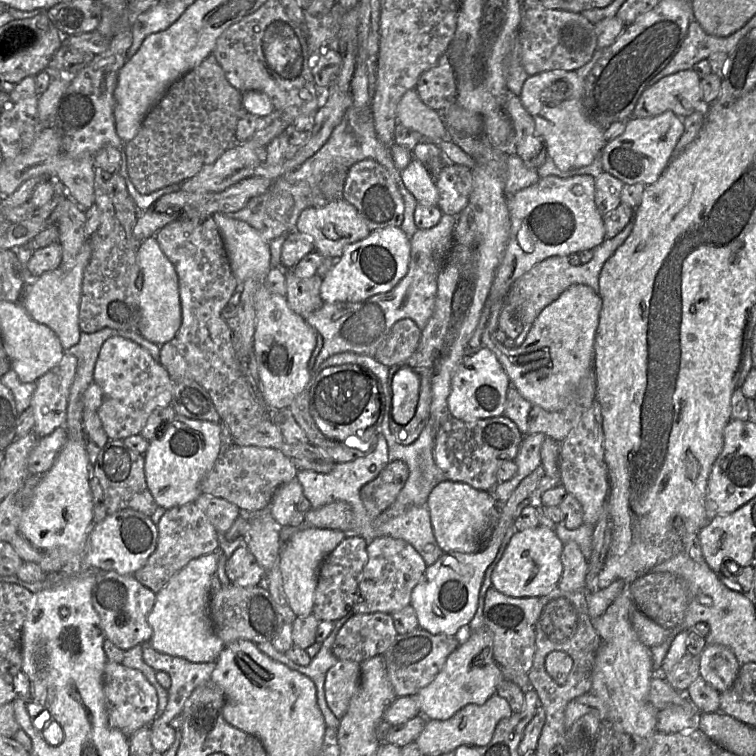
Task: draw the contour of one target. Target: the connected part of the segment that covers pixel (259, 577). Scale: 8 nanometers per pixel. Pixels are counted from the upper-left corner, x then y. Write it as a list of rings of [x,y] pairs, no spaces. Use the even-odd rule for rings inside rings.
[[[246,546],[238,547],[226,560],[225,571],[230,584],[240,587],[265,584],[267,574]]]

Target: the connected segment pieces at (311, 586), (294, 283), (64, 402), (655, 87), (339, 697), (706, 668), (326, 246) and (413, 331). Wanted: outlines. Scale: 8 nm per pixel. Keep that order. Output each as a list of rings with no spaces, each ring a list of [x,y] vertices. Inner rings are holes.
[[[307,528],[294,533],[285,543],[281,542],[279,568],[287,604],[296,617],[312,613],[320,566],[344,538],[345,533],[341,531]]]
[[[283,267],[286,275],[286,300],[289,307],[306,319],[312,312],[319,309],[323,301],[320,297],[322,277],[314,274],[311,277],[299,278],[292,268]]]
[[[64,353],[60,362],[36,381],[30,406],[34,415],[32,432],[39,438],[50,435],[58,427],[65,426],[67,419],[68,397],[76,374],[77,359]]]
[[[688,69],[668,75],[646,88],[635,105],[633,117],[653,117],[672,111],[685,118],[701,106],[701,79],[693,69]]]
[[[338,660],[328,670],[324,683],[325,699],[338,719],[347,713],[350,700],[359,688],[360,675],[360,663],[350,660]]]
[[[706,645],[698,657],[699,677],[719,693],[728,690],[734,683],[740,664],[734,653],[726,646]]]
[[[343,199],[326,201],[323,205],[305,208],[298,217],[295,230],[311,238],[314,251],[324,258],[331,259],[339,259],[346,246],[367,237],[371,233],[356,208]]]
[[[398,320],[379,346],[375,358],[388,367],[399,364],[415,352],[420,337],[421,329],[413,320]]]

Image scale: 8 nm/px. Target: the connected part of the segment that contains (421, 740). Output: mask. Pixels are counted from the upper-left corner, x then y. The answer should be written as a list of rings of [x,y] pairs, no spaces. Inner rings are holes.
[[[494,694],[482,705],[466,705],[448,720],[427,719],[415,743],[424,755],[443,755],[460,746],[484,747],[491,741],[498,723],[512,713],[508,702]]]

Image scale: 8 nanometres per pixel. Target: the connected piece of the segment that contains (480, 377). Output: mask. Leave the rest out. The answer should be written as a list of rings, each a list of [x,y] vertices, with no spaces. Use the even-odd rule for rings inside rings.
[[[486,347],[465,356],[451,380],[447,400],[450,416],[461,420],[487,419],[504,415],[510,379],[496,355]]]

